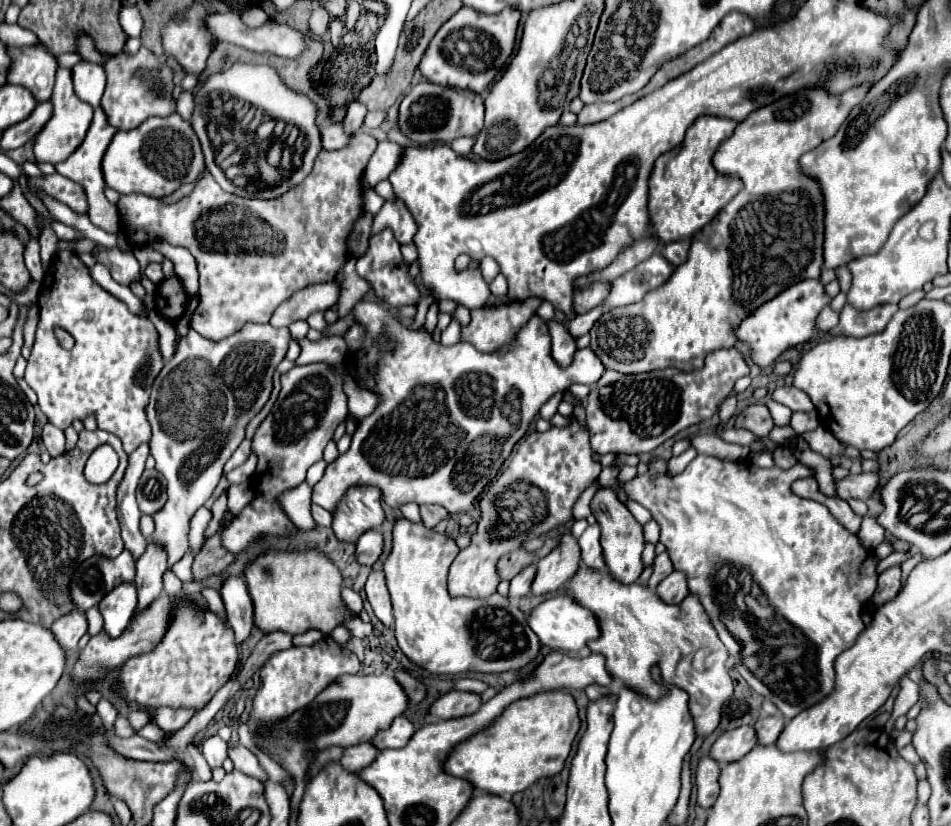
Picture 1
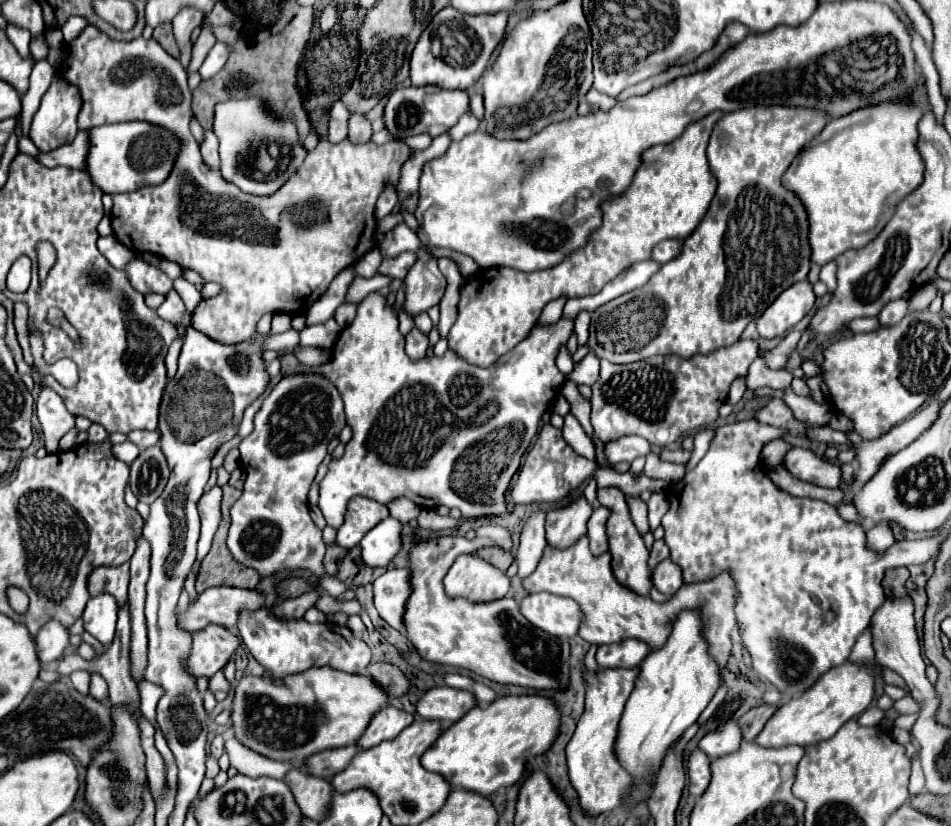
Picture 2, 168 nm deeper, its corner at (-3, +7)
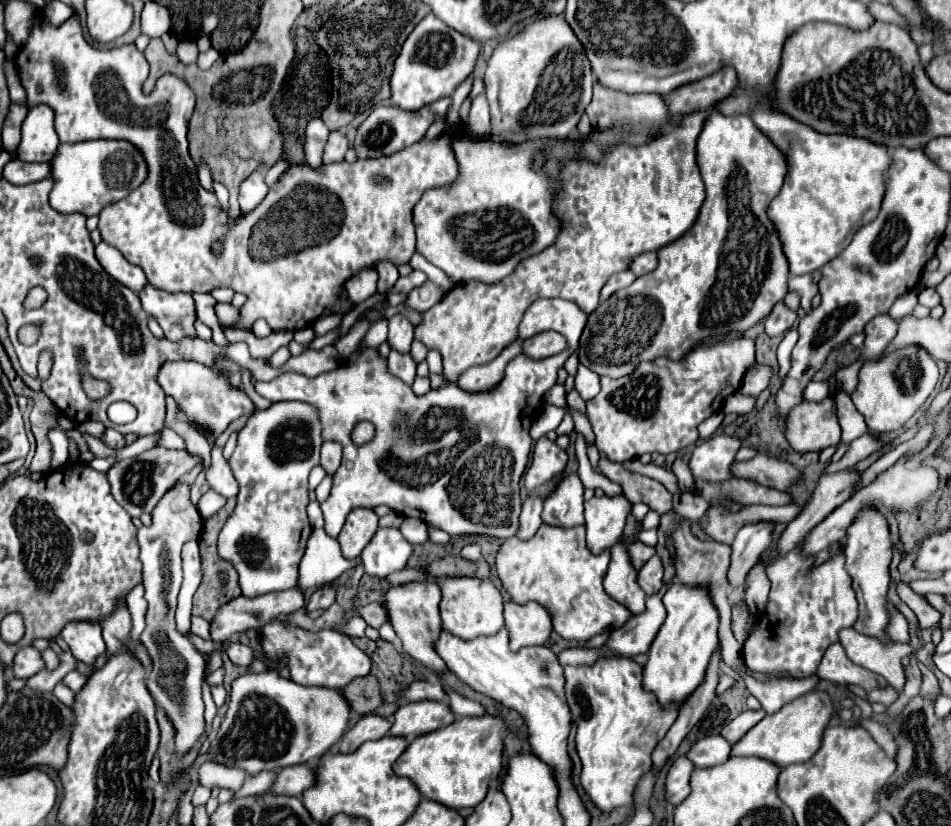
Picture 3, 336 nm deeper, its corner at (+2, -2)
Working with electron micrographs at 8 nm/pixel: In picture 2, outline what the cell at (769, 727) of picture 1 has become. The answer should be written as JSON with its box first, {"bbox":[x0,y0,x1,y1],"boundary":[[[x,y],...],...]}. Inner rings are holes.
{"bbox":[737,704,777,740],"boundary":[[[759,704],[753,710],[749,710],[747,714],[743,714],[737,720],[737,724],[741,726],[743,740],[755,740],[755,736],[761,732],[765,722],[775,714],[775,710],[777,710],[777,706],[773,706],[773,704]]]}

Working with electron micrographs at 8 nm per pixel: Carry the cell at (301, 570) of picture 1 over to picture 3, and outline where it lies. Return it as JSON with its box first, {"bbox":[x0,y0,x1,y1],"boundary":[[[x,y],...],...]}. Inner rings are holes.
{"bbox":[358,603,388,627],"boundary":[[[370,603],[366,607],[360,607],[358,617],[362,617],[368,627],[380,627],[382,623],[388,621],[388,615],[386,615],[386,611],[382,609],[380,603]]]}

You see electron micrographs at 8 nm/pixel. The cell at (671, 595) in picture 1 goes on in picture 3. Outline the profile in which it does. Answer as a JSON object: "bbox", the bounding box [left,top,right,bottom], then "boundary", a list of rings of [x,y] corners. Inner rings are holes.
{"bbox":[638,555,664,595],"boundary":[[[654,555],[638,573],[638,583],[646,591],[646,595],[656,595],[664,587],[664,569],[658,555]]]}

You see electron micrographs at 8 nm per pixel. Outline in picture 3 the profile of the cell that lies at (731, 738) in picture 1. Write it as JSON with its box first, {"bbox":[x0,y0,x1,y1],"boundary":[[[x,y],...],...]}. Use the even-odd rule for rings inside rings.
{"bbox":[686,735,732,767],"boundary":[[[708,735],[698,739],[692,749],[686,753],[686,757],[696,767],[714,767],[730,759],[732,745],[722,735]]]}

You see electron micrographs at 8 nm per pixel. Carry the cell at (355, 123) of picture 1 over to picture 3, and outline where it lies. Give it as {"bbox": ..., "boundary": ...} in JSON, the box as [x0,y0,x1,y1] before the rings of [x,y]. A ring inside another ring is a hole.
{"bbox":[304,119,330,167],"boundary":[[[312,119],[306,127],[306,141],[304,141],[304,151],[306,151],[306,163],[310,167],[320,167],[322,165],[322,153],[328,141],[330,129],[322,119]]]}

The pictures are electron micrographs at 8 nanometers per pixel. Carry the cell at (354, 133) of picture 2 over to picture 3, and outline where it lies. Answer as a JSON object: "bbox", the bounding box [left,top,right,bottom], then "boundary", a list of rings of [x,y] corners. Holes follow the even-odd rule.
{"bbox":[324,131,350,165],"boundary":[[[332,131],[330,139],[326,143],[326,151],[324,151],[324,165],[334,163],[334,161],[342,161],[348,149],[350,149],[348,137],[340,131]]]}

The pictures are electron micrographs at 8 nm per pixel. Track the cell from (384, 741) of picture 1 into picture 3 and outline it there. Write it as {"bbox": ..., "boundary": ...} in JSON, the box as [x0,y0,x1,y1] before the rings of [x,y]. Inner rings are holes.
{"bbox":[340,713,392,753],"boundary":[[[376,713],[364,715],[364,717],[356,723],[356,727],[352,727],[352,729],[344,735],[344,739],[340,741],[340,751],[342,751],[342,753],[352,753],[352,751],[356,751],[356,749],[358,749],[362,743],[366,743],[366,741],[382,739],[384,735],[388,735],[390,727],[392,727],[392,721],[388,721],[388,719],[384,719],[384,717],[376,715]]]}

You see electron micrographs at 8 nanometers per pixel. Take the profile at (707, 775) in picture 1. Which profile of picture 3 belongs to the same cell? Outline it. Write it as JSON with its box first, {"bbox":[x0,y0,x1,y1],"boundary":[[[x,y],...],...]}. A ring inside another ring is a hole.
{"bbox":[666,757,694,805],"boundary":[[[678,757],[672,763],[668,777],[666,777],[666,799],[668,799],[668,803],[678,805],[688,797],[688,793],[692,791],[690,789],[692,771],[694,771],[694,763],[688,757]]]}

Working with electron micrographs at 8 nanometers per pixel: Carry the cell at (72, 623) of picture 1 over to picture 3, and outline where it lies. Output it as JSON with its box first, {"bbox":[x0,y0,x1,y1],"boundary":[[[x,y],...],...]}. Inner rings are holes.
{"bbox":[14,645,44,679],"boundary":[[[28,645],[18,651],[14,659],[14,675],[20,679],[28,679],[36,675],[40,669],[44,669],[44,659],[42,651],[38,651],[34,645]]]}

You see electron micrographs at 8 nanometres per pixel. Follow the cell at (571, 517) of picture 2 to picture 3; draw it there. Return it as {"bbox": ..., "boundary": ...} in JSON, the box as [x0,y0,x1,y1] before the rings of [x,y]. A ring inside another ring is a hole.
{"bbox":[542,475,584,529],"boundary":[[[568,475],[562,479],[558,489],[544,501],[542,521],[552,527],[572,529],[584,525],[584,505],[582,505],[584,485],[578,475]]]}

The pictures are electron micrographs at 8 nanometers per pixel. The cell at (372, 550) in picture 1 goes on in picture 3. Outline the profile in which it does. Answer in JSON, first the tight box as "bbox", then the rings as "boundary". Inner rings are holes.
{"bbox":[362,527,412,577],"boundary":[[[380,527],[362,551],[364,571],[372,577],[388,577],[406,567],[412,545],[394,527]]]}

